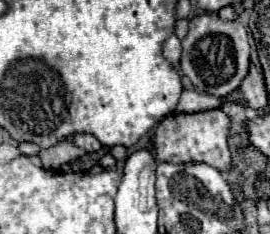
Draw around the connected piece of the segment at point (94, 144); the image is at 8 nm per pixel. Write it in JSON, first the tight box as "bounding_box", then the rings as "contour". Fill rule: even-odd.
{"bounding_box":[73,133,101,151],"contour":[[[89,133],[75,135],[75,137],[73,137],[73,141],[77,143],[77,147],[85,147],[85,151],[95,151],[95,149],[99,149],[99,147],[101,147],[101,145],[99,145],[99,141],[97,141],[93,135],[89,135]]]}

